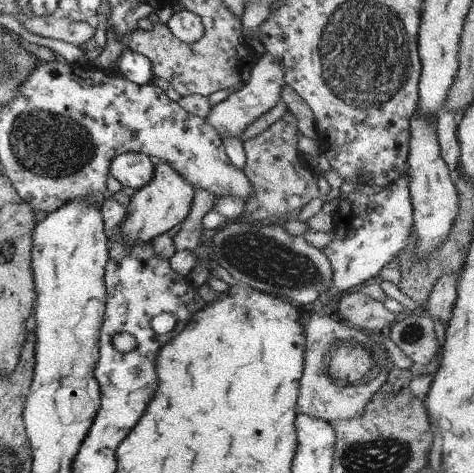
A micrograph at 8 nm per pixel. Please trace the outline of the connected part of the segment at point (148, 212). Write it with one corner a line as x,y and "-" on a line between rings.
154,161
152,179
129,197
124,221
120,223
122,245
132,247
134,243
152,243
156,237
160,237
175,225
182,223
188,215
193,193
192,187
168,163

